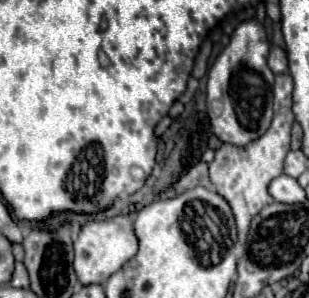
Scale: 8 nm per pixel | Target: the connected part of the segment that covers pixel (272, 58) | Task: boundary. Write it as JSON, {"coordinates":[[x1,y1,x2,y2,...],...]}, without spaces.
{"coordinates":[[272,46,270,48,270,56,268,56,268,66,274,74,280,74,280,72,286,72,288,68,288,62,286,62,286,50,280,48,280,46]]}

